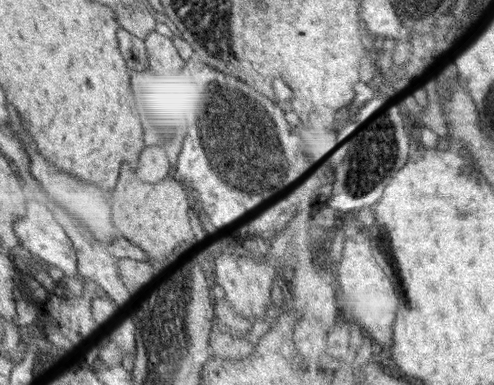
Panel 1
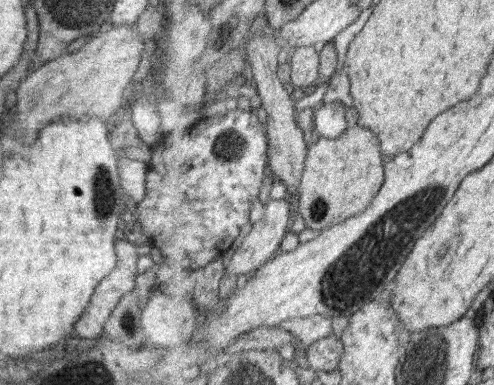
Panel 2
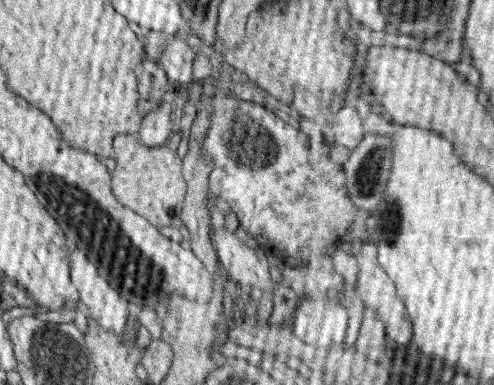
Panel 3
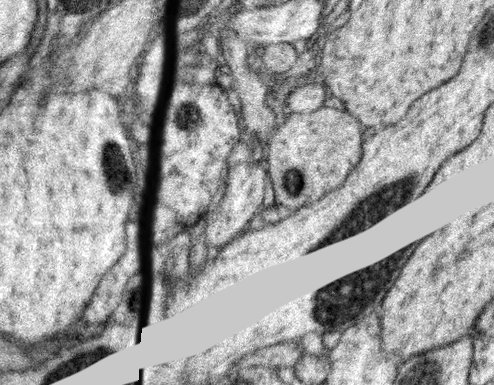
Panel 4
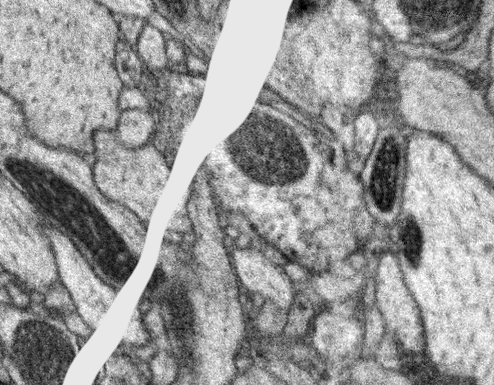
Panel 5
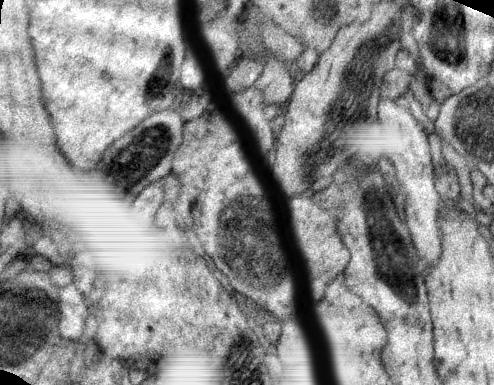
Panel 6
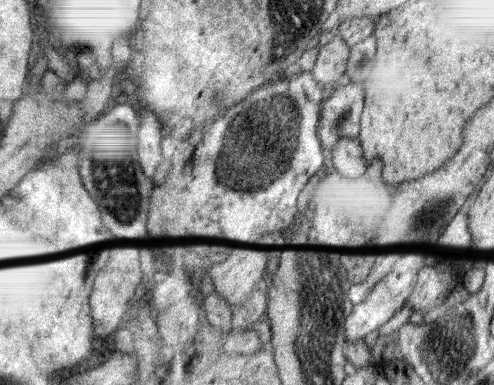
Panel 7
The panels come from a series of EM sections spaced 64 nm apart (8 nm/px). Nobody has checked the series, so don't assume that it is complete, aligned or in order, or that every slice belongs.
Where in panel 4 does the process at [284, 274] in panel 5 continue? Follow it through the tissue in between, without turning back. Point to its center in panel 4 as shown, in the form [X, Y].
[243, 187]

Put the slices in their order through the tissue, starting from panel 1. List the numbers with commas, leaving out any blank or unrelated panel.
1, 7, 6, 5, 3, 2, 4

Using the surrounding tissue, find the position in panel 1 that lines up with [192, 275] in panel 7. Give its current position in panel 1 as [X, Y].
[291, 278]

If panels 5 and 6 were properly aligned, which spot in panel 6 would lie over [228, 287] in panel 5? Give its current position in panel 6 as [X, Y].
[286, 134]

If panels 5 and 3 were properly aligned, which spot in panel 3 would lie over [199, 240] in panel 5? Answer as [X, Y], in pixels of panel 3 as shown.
[189, 235]

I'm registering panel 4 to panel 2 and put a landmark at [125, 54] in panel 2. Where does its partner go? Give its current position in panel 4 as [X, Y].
[131, 27]

